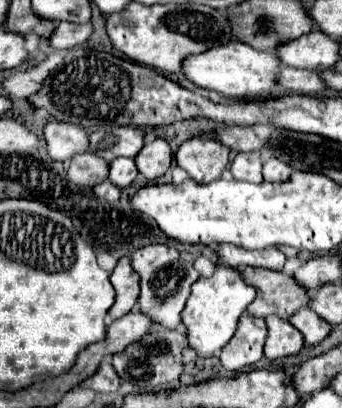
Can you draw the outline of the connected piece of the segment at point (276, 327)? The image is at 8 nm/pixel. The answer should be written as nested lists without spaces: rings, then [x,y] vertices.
[[[268,316],[268,340],[264,346],[264,354],[268,358],[284,358],[284,356],[294,356],[300,352],[304,346],[304,338],[300,332],[288,322],[278,316]]]

